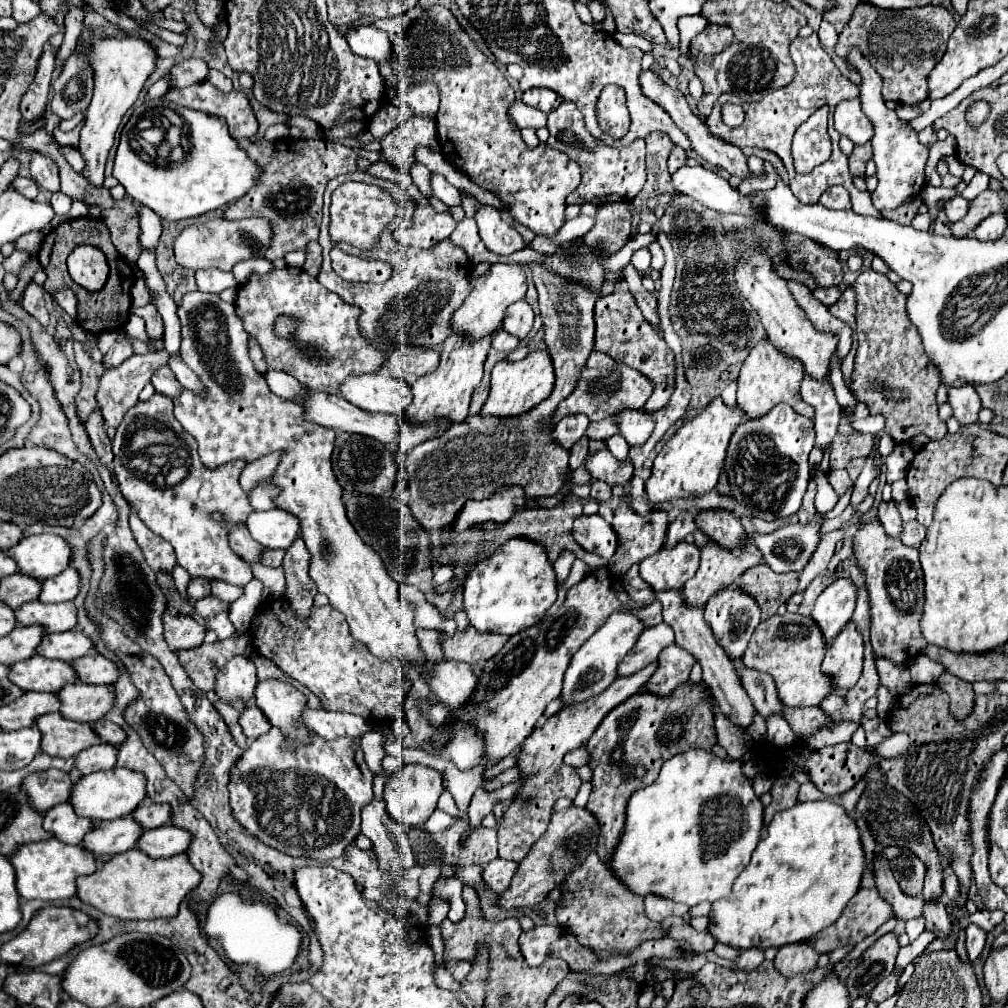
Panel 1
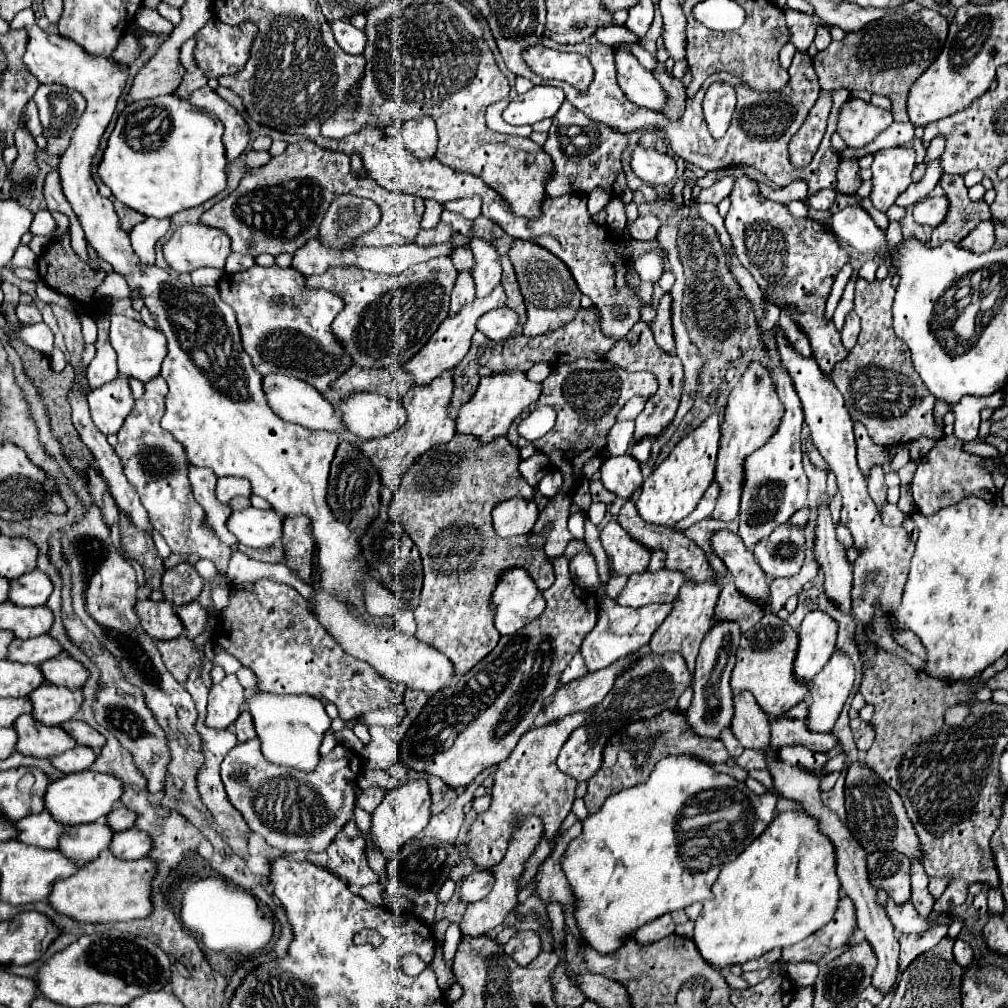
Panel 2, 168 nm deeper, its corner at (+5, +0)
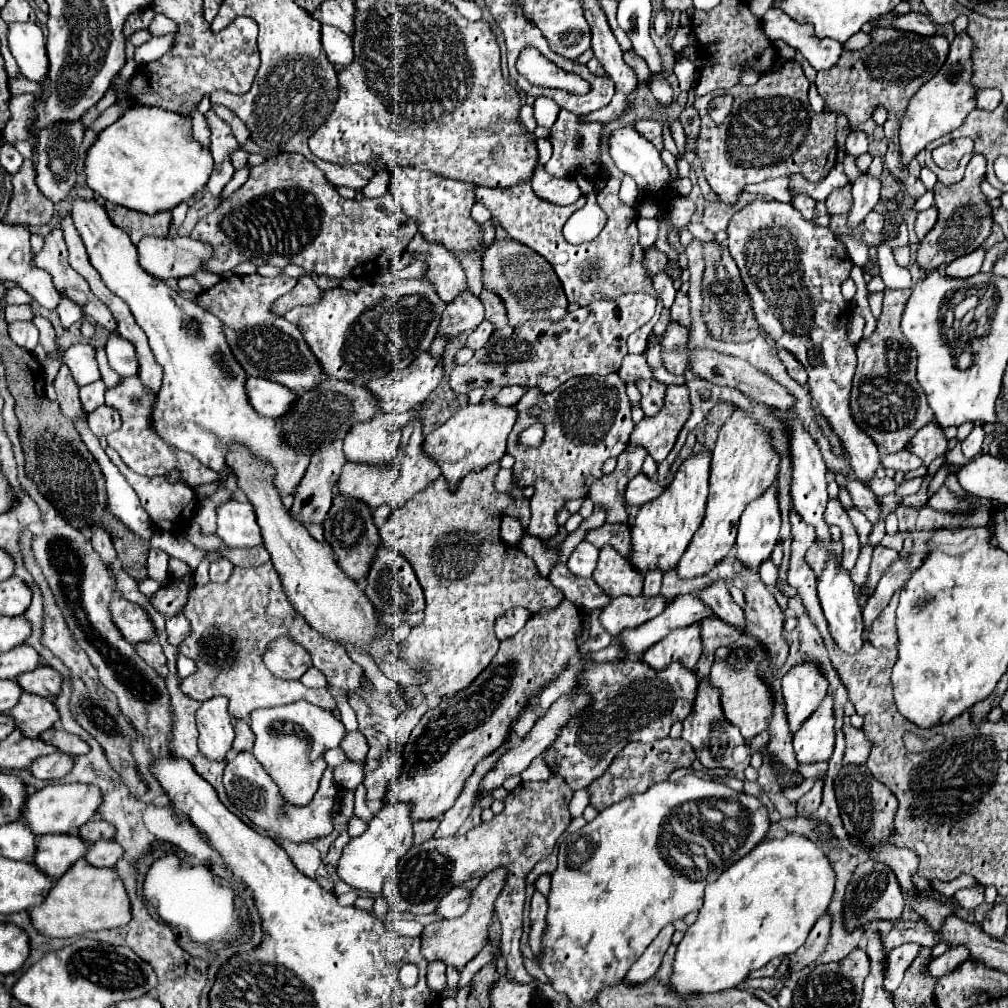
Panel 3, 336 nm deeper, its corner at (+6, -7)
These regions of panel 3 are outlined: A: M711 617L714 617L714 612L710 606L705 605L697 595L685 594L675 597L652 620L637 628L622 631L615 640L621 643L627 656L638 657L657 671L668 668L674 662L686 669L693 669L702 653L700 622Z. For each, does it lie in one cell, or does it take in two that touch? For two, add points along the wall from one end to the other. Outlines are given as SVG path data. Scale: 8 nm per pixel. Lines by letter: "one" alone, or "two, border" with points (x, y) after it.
A: two, border (699, 624), (694, 623), (673, 629), (653, 643), (639, 657)

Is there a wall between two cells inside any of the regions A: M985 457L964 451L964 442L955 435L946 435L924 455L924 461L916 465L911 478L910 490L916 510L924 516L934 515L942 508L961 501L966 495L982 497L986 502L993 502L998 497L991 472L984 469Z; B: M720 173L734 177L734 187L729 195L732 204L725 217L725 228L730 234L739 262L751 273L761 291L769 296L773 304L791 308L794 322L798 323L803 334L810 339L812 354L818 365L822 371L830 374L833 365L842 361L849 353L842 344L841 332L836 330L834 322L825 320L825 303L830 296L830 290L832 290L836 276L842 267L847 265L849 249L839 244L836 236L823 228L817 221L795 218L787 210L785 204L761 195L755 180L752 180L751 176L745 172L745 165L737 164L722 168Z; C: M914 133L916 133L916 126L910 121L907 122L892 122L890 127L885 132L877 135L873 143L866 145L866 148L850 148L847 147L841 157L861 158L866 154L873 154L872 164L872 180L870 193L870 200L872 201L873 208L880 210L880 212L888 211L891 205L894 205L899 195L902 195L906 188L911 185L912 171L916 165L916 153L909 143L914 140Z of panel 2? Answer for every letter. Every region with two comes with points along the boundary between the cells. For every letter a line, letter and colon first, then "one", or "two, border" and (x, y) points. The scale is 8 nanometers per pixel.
A: one
B: one
C: two, border (908, 146), (890, 146), (880, 148), (872, 153)

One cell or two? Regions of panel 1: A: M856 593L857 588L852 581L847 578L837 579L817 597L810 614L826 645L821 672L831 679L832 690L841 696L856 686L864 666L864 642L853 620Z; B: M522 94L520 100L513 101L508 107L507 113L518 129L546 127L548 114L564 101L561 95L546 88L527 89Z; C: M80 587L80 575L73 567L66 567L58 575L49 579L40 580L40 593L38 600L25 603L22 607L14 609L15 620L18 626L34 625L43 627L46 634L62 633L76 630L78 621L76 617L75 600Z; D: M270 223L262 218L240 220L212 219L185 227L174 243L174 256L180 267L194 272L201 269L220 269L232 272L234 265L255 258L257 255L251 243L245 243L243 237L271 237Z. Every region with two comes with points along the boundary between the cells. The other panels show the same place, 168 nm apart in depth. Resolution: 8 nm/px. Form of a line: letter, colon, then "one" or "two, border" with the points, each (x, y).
A: two, border (852, 618), (834, 637), (833, 641), (826, 646)
B: two, border (520, 100), (534, 107), (547, 114)
C: two, border (38, 600), (48, 603), (72, 600)
D: one

